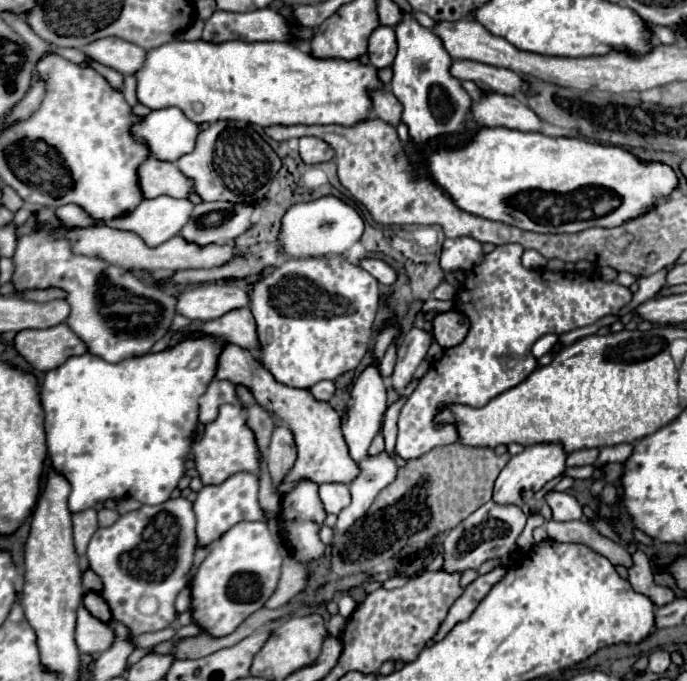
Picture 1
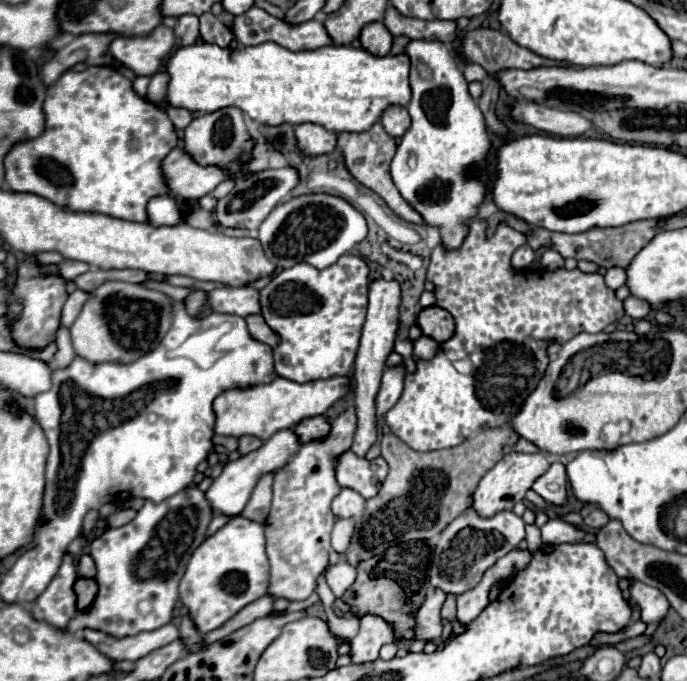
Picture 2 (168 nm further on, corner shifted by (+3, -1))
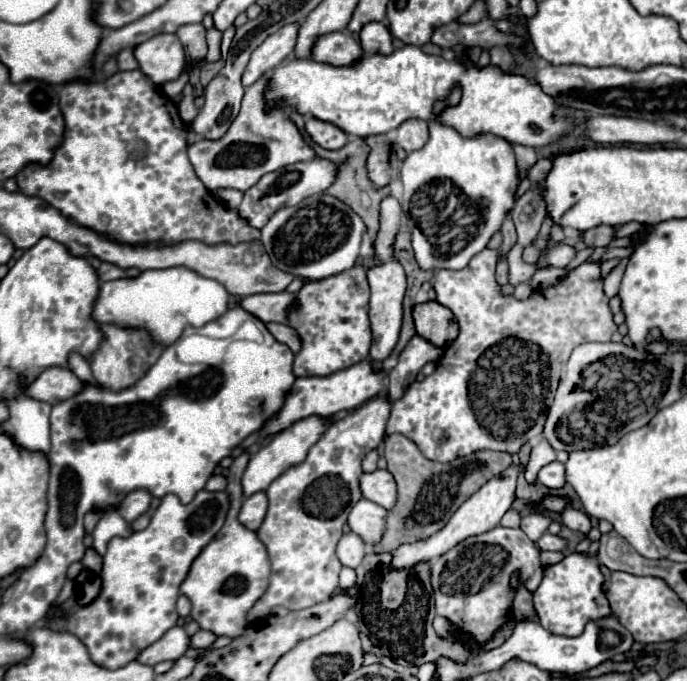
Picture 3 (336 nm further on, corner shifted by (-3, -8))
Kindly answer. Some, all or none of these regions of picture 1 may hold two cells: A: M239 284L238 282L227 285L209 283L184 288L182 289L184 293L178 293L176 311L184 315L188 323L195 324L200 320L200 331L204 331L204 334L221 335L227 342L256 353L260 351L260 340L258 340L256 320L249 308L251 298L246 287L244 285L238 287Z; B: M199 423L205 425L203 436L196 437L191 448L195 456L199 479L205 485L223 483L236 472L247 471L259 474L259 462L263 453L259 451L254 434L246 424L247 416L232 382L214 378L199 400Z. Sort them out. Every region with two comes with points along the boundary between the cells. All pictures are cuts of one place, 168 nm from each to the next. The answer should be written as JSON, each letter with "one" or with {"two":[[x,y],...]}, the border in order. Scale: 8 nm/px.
{"A":{"two":[[248,307],[235,308],[217,318],[201,322]]},"B":{"two":[[240,404],[223,403],[219,407],[217,416],[205,426]]}}

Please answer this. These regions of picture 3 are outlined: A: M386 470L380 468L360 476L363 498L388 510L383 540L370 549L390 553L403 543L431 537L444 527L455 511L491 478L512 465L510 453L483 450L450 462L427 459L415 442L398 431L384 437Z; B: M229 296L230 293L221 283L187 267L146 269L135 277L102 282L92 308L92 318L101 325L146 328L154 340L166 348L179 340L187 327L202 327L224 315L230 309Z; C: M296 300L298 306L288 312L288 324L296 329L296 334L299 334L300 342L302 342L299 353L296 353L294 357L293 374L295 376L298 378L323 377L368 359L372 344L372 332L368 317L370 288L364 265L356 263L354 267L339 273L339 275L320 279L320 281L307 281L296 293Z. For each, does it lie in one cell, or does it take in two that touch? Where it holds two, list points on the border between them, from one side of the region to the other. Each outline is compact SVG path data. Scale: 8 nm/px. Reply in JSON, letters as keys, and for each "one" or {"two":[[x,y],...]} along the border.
{"A":{"two":[[386,470],[394,479],[397,488],[395,503],[388,510]]},"B":"one","C":"one"}

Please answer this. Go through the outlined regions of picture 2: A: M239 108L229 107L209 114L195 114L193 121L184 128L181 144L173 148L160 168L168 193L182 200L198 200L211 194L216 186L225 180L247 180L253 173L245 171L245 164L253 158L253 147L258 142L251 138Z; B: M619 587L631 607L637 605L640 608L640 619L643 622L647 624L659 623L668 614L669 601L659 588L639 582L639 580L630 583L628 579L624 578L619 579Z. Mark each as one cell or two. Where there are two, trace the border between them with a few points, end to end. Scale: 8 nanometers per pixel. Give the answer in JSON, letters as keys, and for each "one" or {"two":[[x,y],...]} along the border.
{"A":{"two":[[180,144],[181,148],[197,163],[205,166],[216,165],[228,178]]},"B":"one"}

